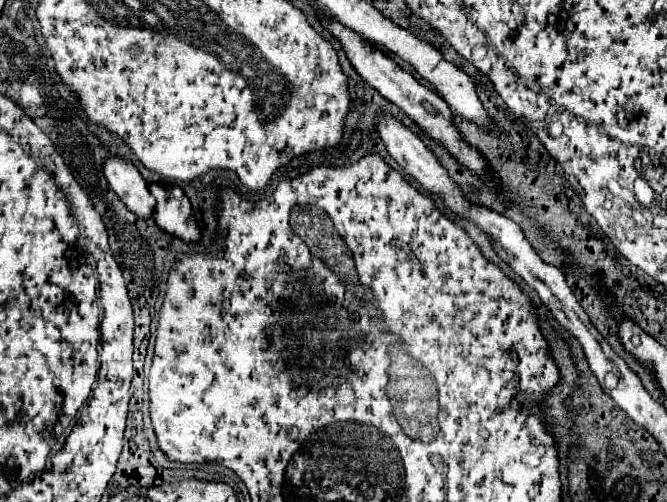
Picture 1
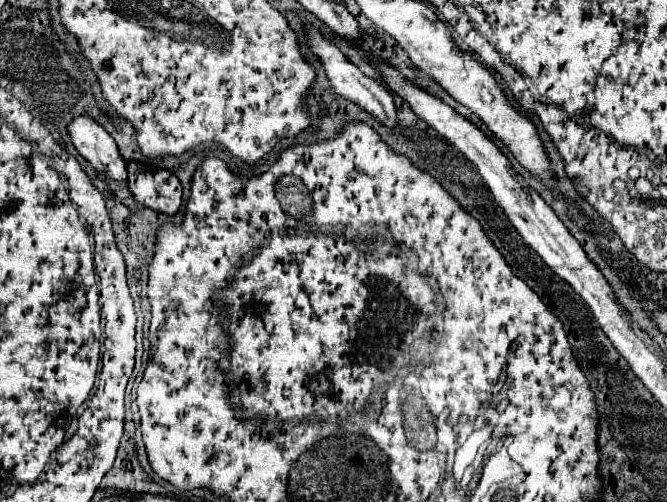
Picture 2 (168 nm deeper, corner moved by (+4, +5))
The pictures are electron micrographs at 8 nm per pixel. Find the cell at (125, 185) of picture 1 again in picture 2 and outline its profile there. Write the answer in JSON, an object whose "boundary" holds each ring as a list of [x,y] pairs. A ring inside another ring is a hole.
{"boundary":[[[81,114],[75,116],[67,126],[69,138],[77,152],[101,174],[115,178],[115,180],[127,180],[127,168],[125,160],[119,154],[119,148],[111,134],[99,126],[93,118]]]}

